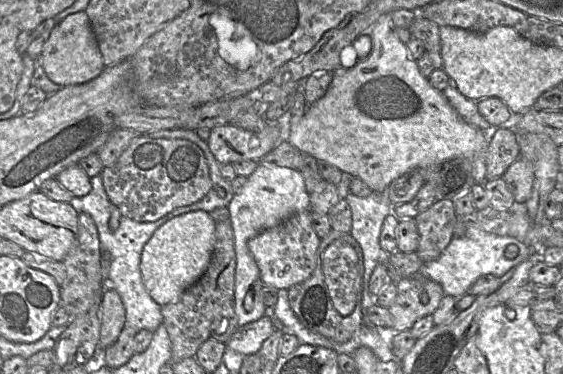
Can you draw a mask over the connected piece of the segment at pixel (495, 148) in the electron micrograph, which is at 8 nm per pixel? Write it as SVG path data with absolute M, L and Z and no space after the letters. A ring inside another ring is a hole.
M499 127L492 136L486 159L486 181L500 178L520 157L516 134L508 128Z

